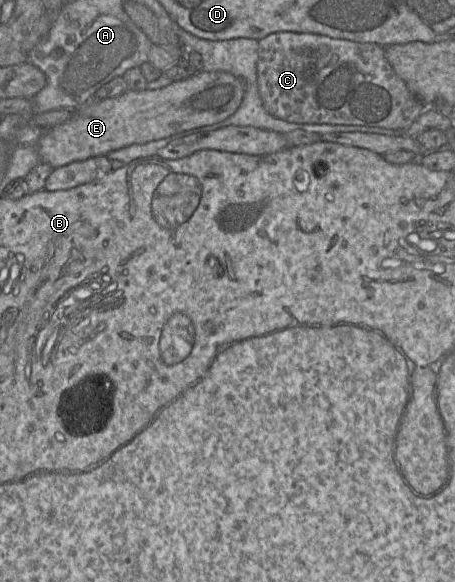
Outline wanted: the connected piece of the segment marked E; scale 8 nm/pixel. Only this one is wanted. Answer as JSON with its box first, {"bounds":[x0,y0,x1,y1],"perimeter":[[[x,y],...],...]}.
{"bounds":[37,71,246,168],"perimeter":[[[200,71],[156,90],[132,91],[104,100],[92,99],[64,123],[45,129],[37,151],[40,162],[58,168],[133,144],[144,144],[173,134],[212,125],[233,115],[246,92],[243,78],[224,71]]]}

